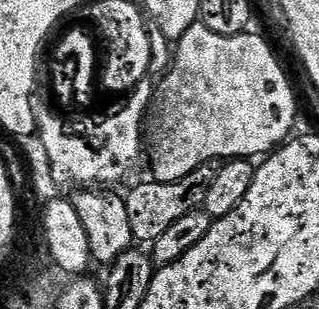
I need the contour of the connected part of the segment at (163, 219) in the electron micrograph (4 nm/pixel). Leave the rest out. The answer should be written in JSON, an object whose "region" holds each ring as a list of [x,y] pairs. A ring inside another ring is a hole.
{"region":[[[203,162],[190,176],[182,176],[182,180],[173,182],[158,182],[147,180],[140,182],[124,198],[126,213],[130,218],[130,230],[137,243],[151,244],[162,236],[162,232],[170,229],[170,224],[175,224],[179,218],[186,216],[186,212],[194,212],[201,209],[206,200],[206,192],[214,180],[217,167],[211,162]]]}

